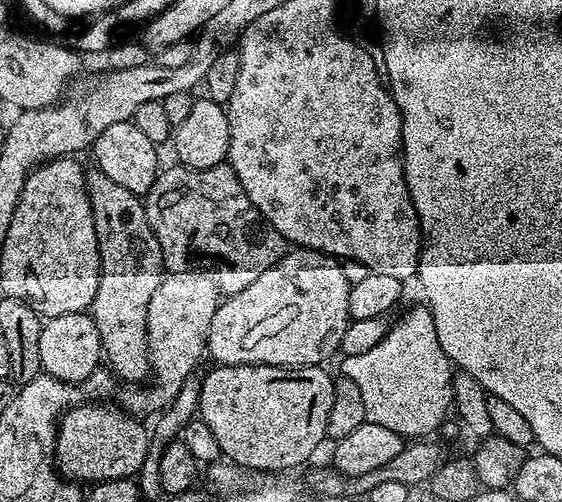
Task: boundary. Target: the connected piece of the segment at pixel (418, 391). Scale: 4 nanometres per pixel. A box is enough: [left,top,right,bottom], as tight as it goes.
[341,304,452,438]

